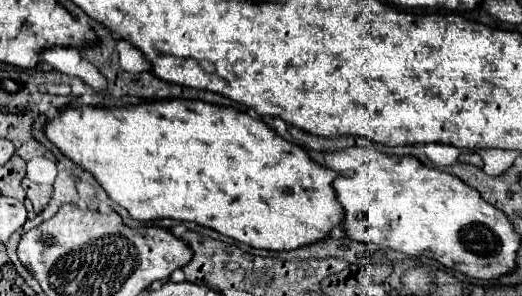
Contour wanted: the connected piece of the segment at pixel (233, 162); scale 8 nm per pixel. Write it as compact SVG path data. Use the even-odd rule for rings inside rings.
M153 100L145 102L139 106L129 106L129 108L65 108L59 118L49 120L45 128L47 138L67 156L71 158L77 166L81 164L83 168L91 170L97 182L107 190L113 202L121 204L131 218L149 222L157 218L173 218L173 220L187 220L187 222L197 222L201 226L207 226L211 230L217 230L223 236L229 236L237 242L243 242L253 248L265 248L265 250L293 250L301 246L309 246L313 242L321 242L329 238L331 230L335 226L343 224L343 208L337 202L335 190L333 190L333 180L337 178L337 172L321 166L315 162L307 150L303 150L299 144L293 144L279 136L271 126L267 126L259 118L251 118L247 112L239 112L235 108L225 108L225 106L213 106L205 104L199 100Z

